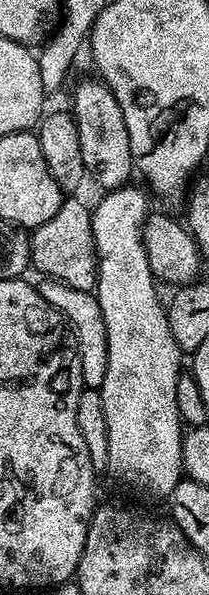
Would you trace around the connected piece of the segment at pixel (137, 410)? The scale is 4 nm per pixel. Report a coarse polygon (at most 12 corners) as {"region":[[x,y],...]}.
{"region":[[135,183],[94,206],[107,473],[184,476],[181,350]]}

